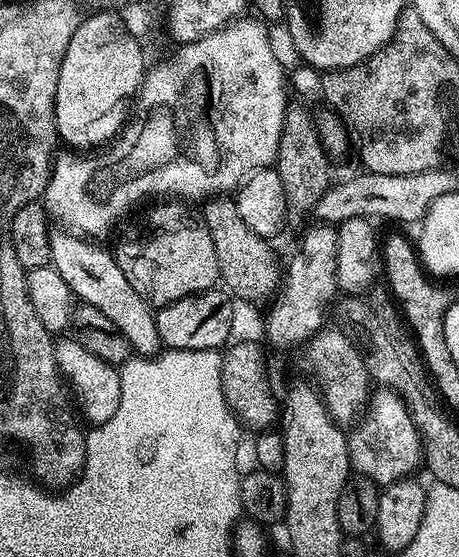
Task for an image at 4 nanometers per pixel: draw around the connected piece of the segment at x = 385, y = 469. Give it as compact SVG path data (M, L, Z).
M380 390L380 393L373 395L370 400L370 409L367 414L355 425L354 431L348 436L348 458L351 467L357 473L366 478L370 478L375 484L387 486L395 480L402 480L413 475L412 472L422 464L422 449L420 446L420 436L416 433L412 419L408 414L408 409L401 403L396 394L390 390Z

